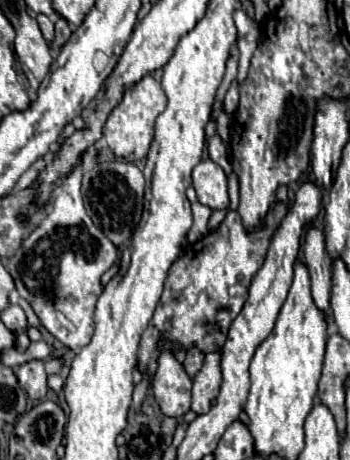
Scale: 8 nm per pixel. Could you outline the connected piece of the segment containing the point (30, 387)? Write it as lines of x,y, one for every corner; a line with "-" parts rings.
28,361
28,363
20,365
16,369
16,377
30,399
40,401
46,397
48,385
46,385
46,371
44,371
42,361

